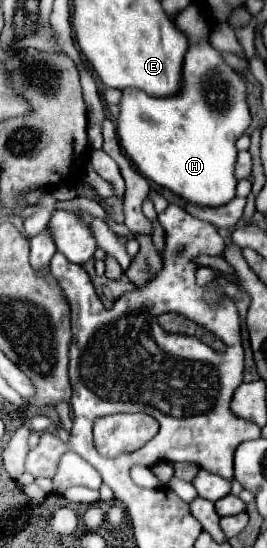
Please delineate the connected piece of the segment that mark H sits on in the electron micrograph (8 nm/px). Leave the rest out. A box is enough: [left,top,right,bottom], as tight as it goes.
[117,45,251,209]

